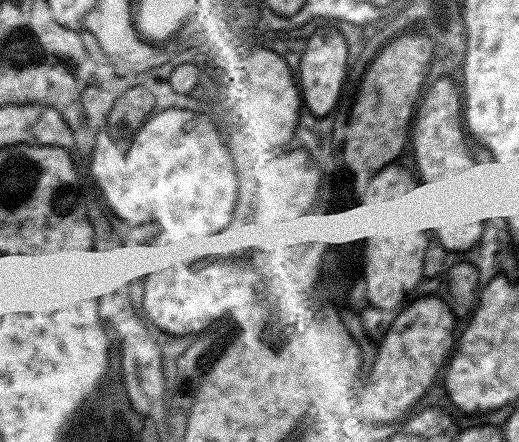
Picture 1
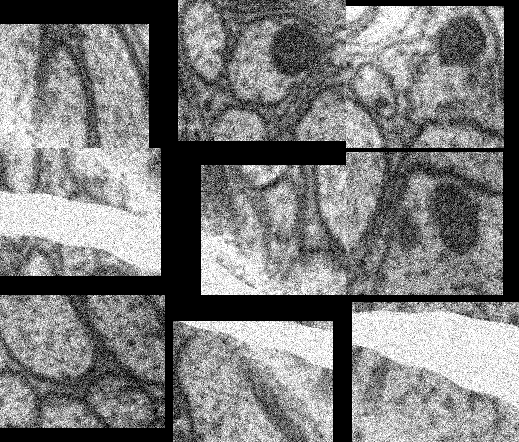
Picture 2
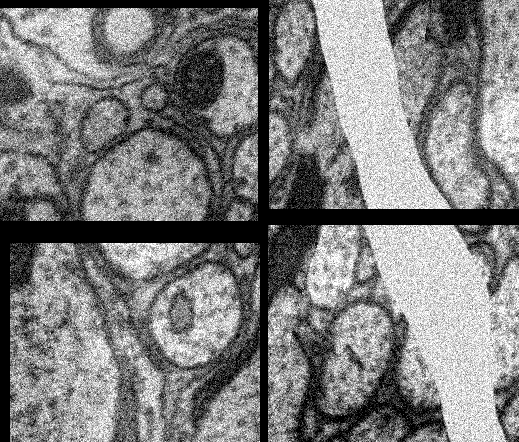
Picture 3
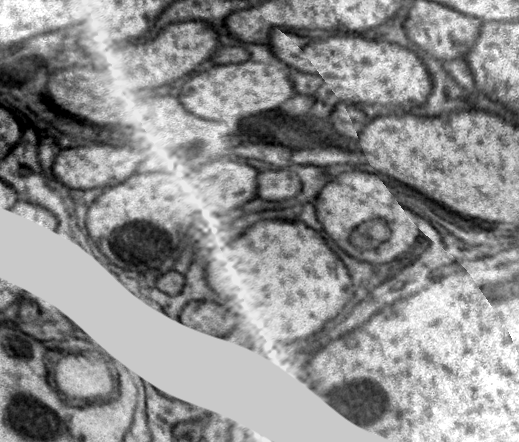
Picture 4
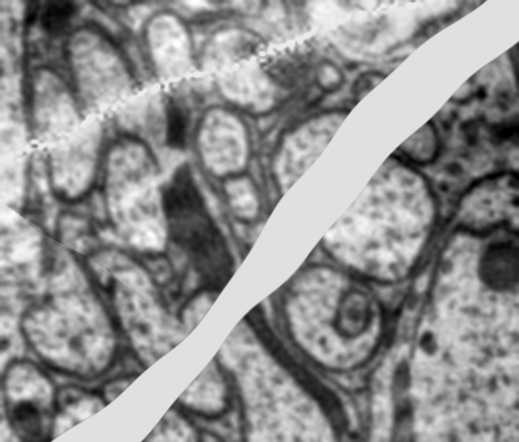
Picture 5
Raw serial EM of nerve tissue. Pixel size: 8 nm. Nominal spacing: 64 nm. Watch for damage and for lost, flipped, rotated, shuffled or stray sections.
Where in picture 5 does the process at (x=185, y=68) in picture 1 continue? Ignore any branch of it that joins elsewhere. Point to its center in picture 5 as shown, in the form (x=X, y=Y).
(x=328, y=76)

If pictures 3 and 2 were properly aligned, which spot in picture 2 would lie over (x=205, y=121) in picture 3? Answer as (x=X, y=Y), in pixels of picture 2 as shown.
(x=295, y=89)

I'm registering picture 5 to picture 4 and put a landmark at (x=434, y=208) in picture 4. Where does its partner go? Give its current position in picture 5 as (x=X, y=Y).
(x=303, y=372)

